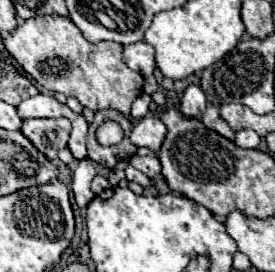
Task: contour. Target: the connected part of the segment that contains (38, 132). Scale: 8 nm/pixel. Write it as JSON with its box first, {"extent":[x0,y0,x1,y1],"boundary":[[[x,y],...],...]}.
{"extent":[20,118,72,160],"boundary":[[[44,118],[44,120],[24,120],[20,132],[30,138],[30,142],[46,154],[48,160],[56,158],[70,138],[72,124],[68,118]]]}

